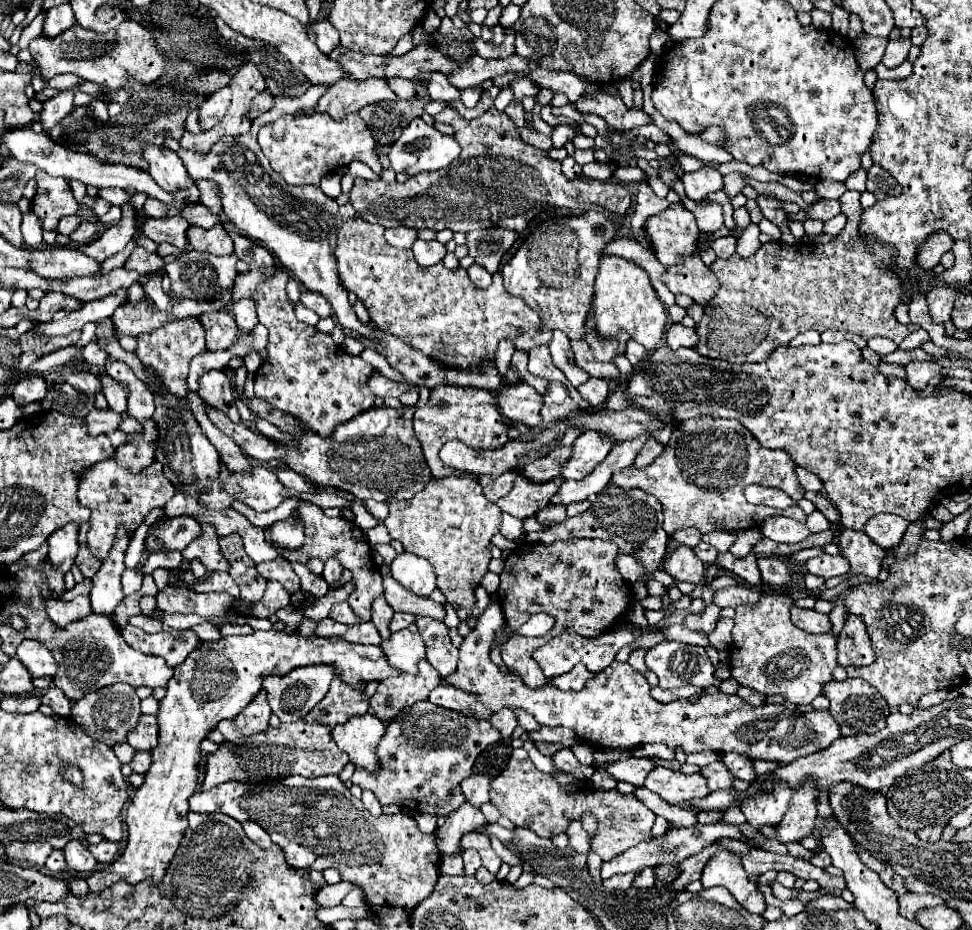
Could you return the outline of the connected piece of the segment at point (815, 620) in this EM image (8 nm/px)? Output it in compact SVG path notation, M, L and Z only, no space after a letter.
M791 607L791 621L795 623L795 627L813 633L813 635L821 635L831 631L831 623L829 623L829 615L823 613L815 613L813 609L799 609L799 607Z

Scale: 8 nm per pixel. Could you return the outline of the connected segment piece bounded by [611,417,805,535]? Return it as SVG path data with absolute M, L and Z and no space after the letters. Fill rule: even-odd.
M697 417L679 423L665 445L663 453L645 469L627 467L611 477L611 483L633 489L639 487L659 499L663 505L663 529L673 535L679 529L695 527L701 533L711 531L741 531L759 527L765 517L785 515L805 523L805 513L797 501L805 495L795 475L795 461L783 449L765 449L757 439L735 419ZM679 447L679 453L677 453ZM751 483L785 491L795 503L781 511L745 501L743 489Z

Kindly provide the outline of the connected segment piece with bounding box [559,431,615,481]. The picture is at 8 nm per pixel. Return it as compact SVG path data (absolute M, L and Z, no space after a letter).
M587 431L575 439L571 459L561 467L561 477L563 479L573 479L579 481L587 477L611 451L615 443L611 439L599 437L595 431Z

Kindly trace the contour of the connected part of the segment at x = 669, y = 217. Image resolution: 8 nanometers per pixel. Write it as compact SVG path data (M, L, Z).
M671 203L667 211L647 219L647 233L653 239L655 257L665 265L675 265L681 255L695 253L699 235L695 217L681 203Z

